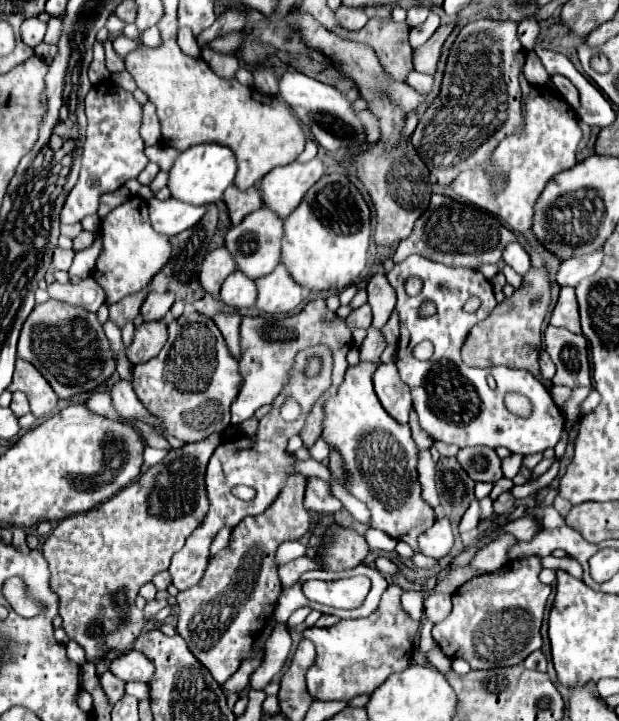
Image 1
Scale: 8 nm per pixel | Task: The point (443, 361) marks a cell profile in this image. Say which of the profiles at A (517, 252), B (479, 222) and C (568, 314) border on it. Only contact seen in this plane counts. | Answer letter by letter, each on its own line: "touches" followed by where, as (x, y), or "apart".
A: apart
B: touches (437, 261)
C: apart

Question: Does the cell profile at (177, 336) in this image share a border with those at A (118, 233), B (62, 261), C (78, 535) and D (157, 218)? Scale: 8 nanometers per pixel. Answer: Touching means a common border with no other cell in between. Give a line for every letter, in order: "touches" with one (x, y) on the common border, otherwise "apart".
A: apart
B: apart
C: touches (206, 437)
D: apart

